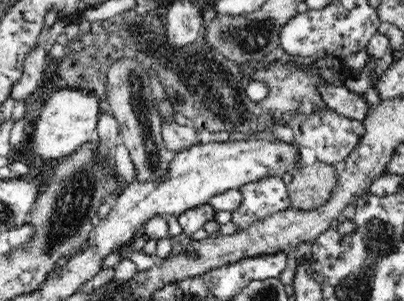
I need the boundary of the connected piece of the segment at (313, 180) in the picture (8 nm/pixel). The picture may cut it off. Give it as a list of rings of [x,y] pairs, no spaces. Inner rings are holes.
[[[321,161],[300,168],[293,179],[288,180],[287,192],[291,207],[312,211],[324,206],[337,185],[336,176],[336,168]]]

